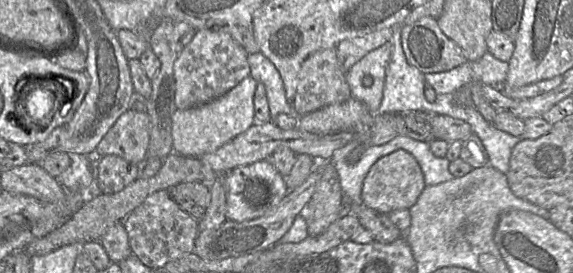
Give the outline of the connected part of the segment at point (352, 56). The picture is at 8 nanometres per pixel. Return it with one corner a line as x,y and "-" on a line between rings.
399,25
374,31
364,36
342,40
336,47
338,62
342,70
347,73
351,67
366,54
387,43
391,39
394,32
394,27
396,26

